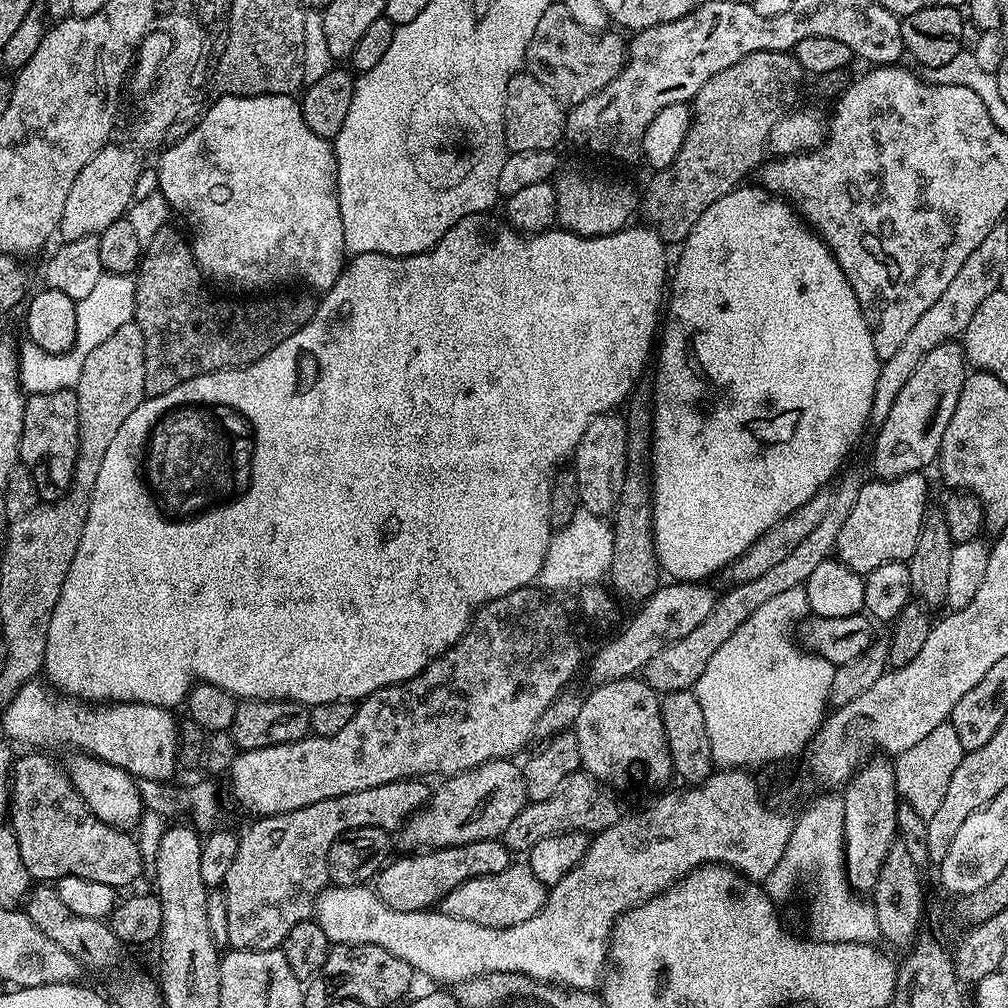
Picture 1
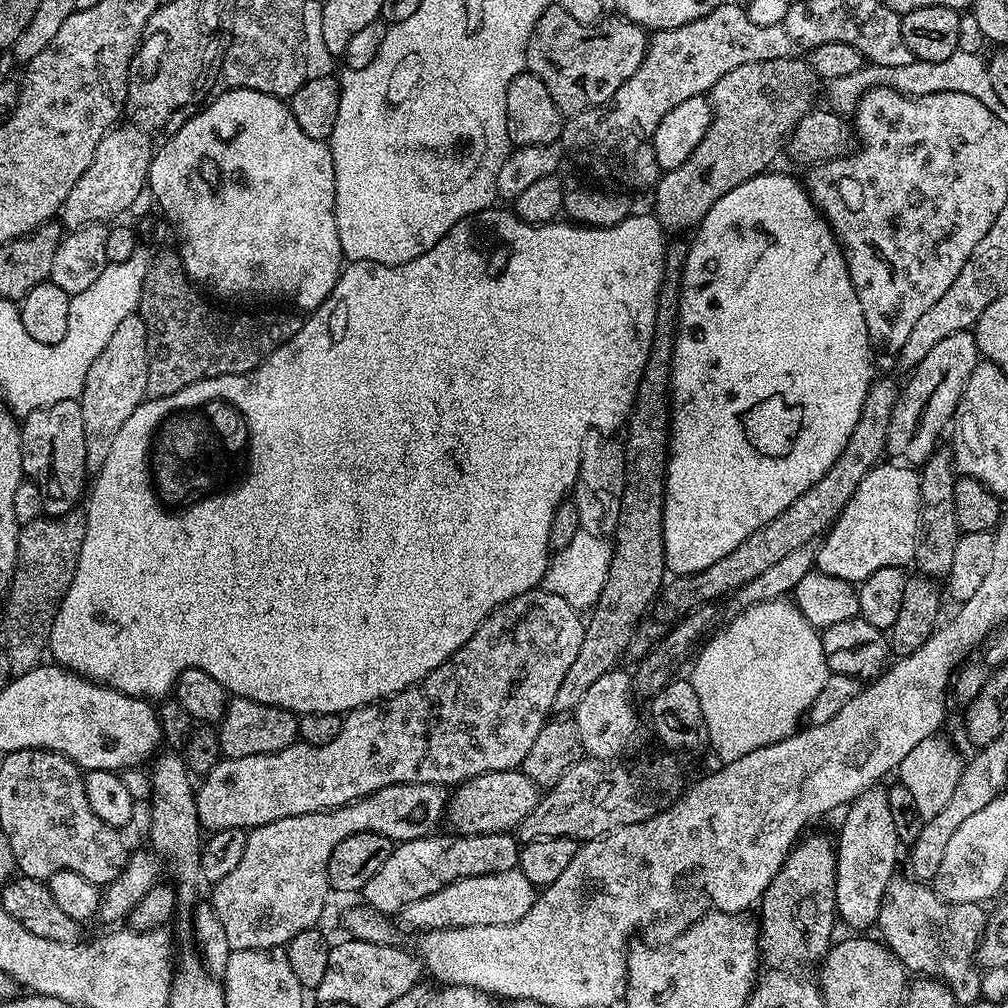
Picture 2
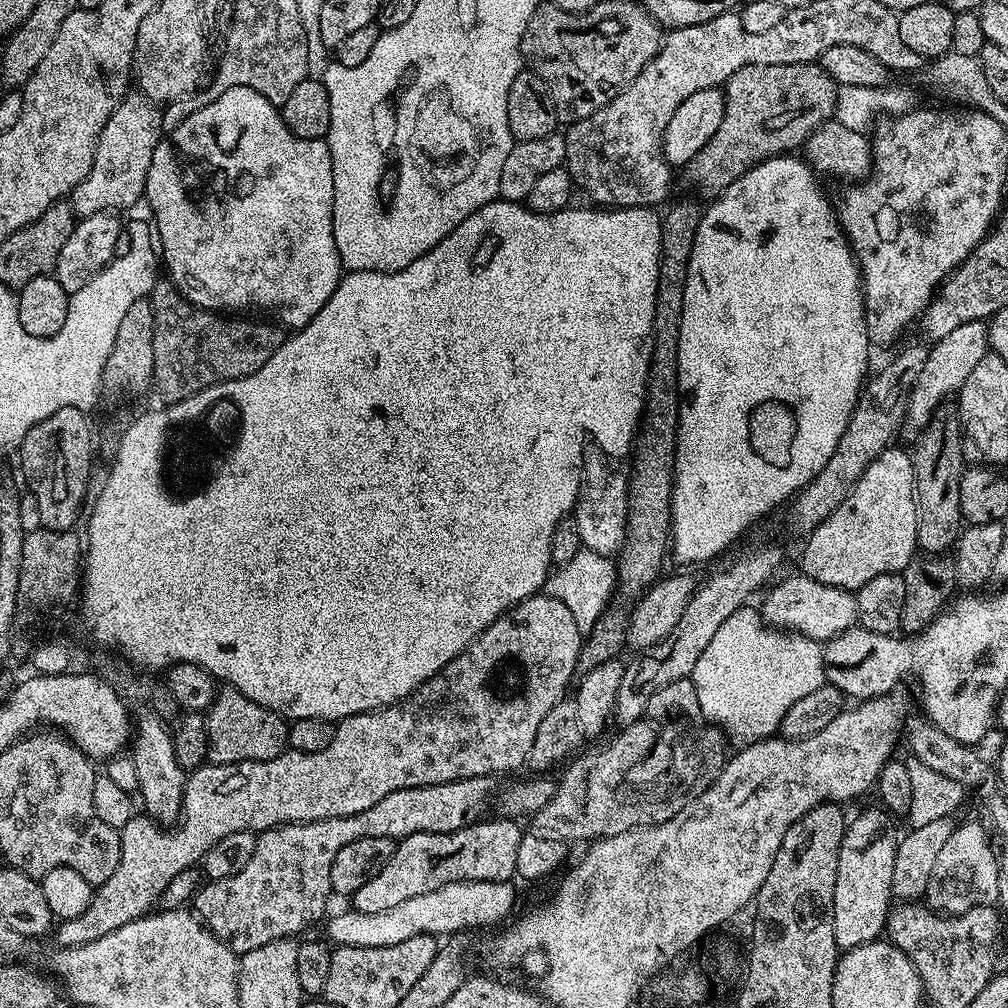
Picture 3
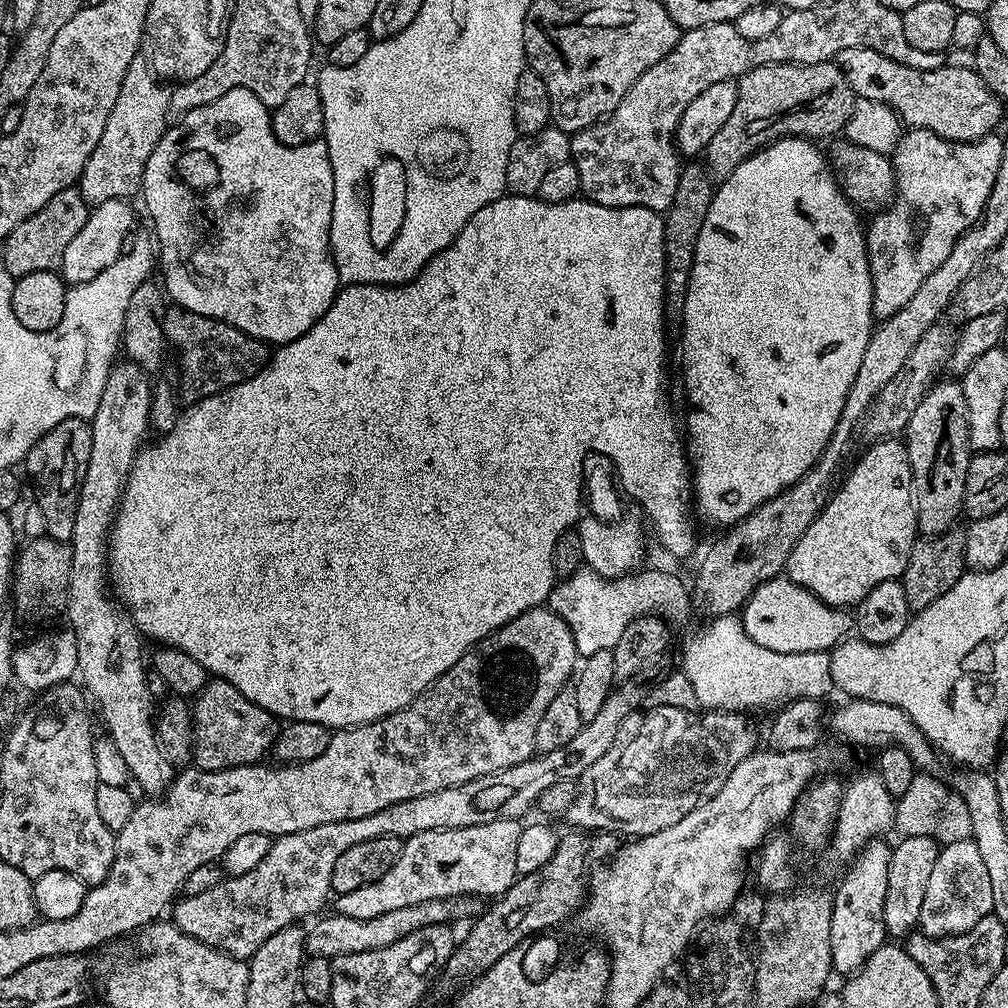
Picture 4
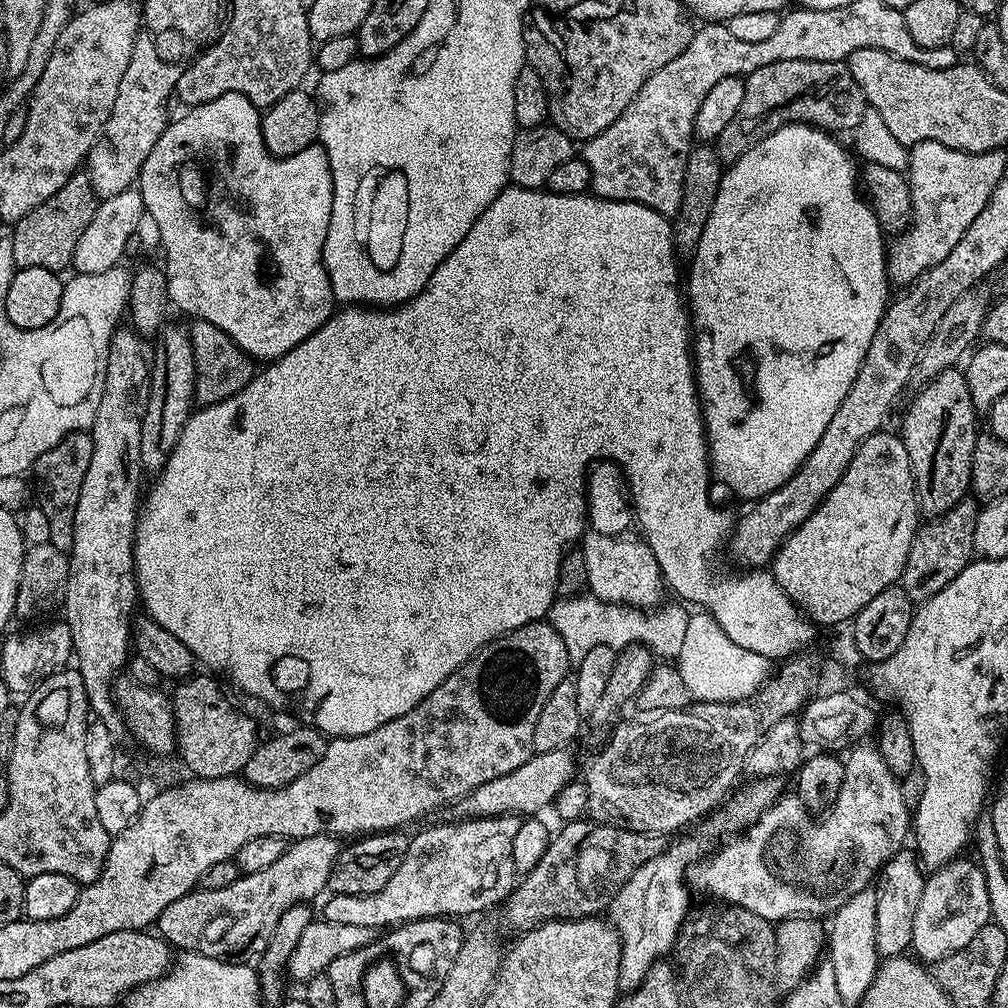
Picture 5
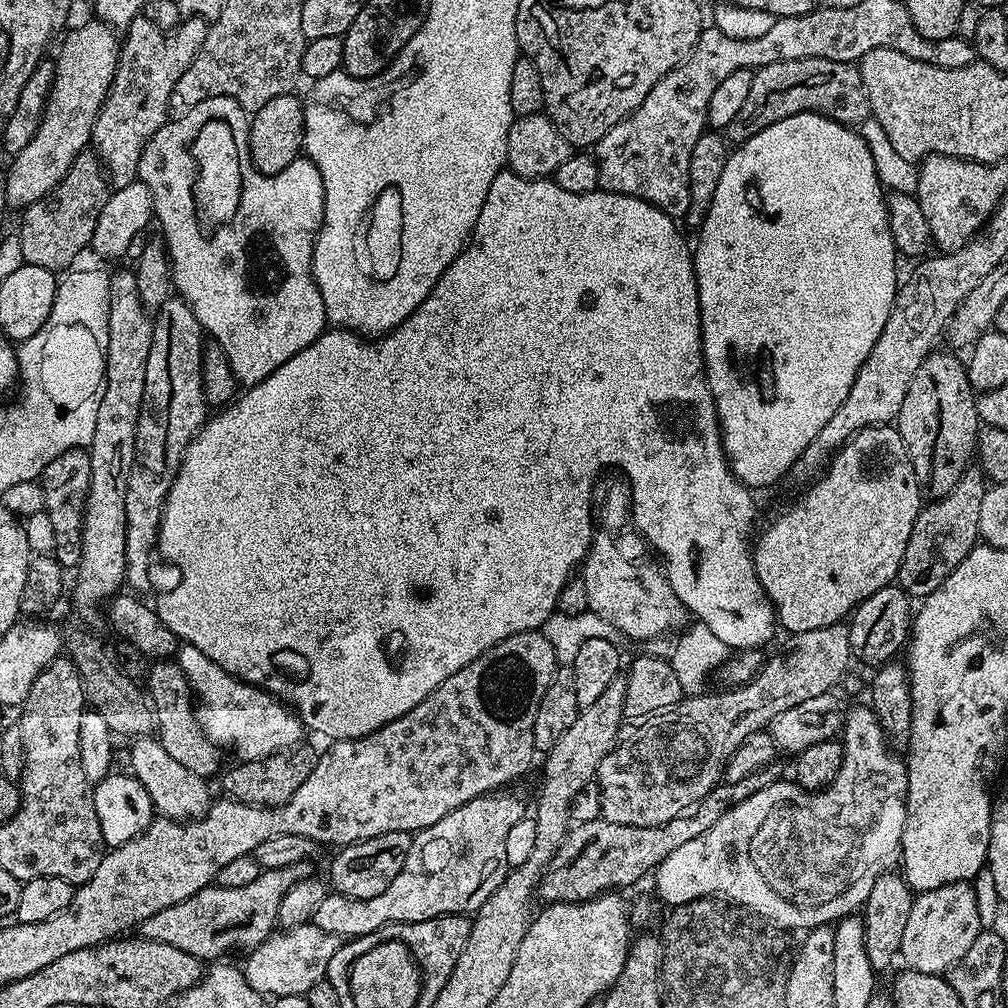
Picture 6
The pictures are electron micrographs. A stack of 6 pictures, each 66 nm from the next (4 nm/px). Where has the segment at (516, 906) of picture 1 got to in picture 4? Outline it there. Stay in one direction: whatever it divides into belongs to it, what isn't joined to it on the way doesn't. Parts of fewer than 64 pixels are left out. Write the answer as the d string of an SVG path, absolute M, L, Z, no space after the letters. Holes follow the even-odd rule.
M458 896L454 900L435 900L434 902L418 902L418 906L404 906L402 910L389 910L387 914L378 914L378 918L349 918L334 912L326 918L319 917L305 935L305 951L309 955L332 959L342 954L362 954L366 950L378 950L382 946L390 946L398 942L398 938L406 938L406 934L414 934L414 930L422 930L422 926L448 924L452 920L460 920L463 916L472 918L481 911L479 899L470 896Z

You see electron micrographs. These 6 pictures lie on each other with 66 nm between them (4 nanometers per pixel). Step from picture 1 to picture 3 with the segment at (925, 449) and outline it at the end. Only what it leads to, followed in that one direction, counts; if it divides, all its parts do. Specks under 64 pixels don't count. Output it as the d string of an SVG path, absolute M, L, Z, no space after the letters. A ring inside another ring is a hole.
M983 320L974 322L962 322L946 338L935 341L928 348L928 357L918 374L918 378L912 387L912 393L908 396L908 409L904 415L904 428L916 428L923 430L927 428L932 420L932 415L941 404L959 393L962 382L966 382L974 366L985 354L990 351L988 346L988 325Z

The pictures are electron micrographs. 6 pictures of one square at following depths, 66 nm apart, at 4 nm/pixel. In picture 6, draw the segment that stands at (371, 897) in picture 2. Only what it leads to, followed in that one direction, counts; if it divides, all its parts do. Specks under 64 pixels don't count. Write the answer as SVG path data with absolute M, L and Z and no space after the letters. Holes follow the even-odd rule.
M500 790L495 794L479 796L466 806L458 806L446 818L434 822L434 826L423 828L422 831L412 836L410 854L406 854L406 866L398 870L398 878L382 890L382 894L375 898L350 898L339 894L329 894L322 898L318 910L314 910L311 923L326 930L329 934L338 935L341 938L355 938L376 932L387 924L413 924L439 916L459 916L461 914L474 914L502 886L502 882L508 877L509 867L506 862L506 838L510 835L510 829L518 821L525 819L524 804L516 796L511 796L508 790Z

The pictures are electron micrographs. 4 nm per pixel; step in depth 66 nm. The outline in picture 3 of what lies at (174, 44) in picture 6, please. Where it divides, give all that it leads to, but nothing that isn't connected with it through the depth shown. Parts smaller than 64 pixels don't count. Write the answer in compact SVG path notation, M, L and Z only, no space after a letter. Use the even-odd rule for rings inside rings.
M125 95L114 114L110 114L96 143L90 174L86 174L86 178L82 178L80 185L72 191L70 203L77 217L120 210L116 208L132 208L139 200L141 203L150 158L154 158L154 150L162 139L162 116L157 105L147 96L132 95Z

